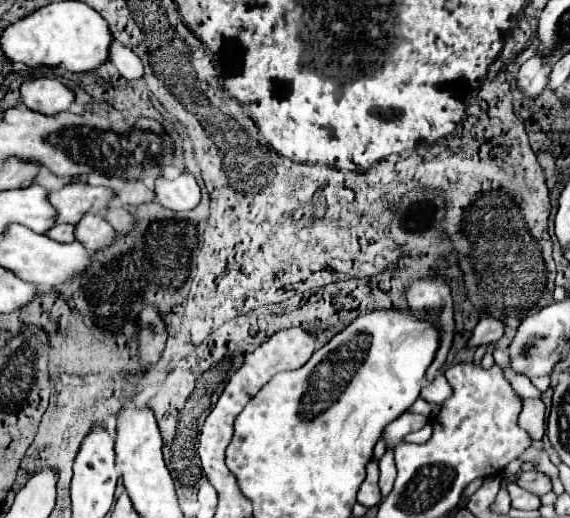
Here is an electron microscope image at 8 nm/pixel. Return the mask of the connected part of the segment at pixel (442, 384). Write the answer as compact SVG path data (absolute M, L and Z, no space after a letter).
M439 374L433 382L427 382L421 390L421 398L429 404L441 404L447 400L447 396L451 396L451 386L443 374Z

